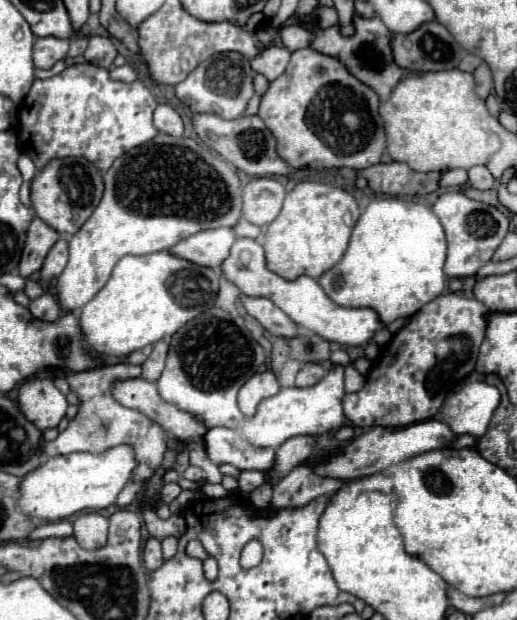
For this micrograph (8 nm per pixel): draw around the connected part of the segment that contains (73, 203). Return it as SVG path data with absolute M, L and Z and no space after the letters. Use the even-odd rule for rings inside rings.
M56 158L50 160L30 182L32 208L56 232L76 234L104 194L104 182L98 168L86 158Z

